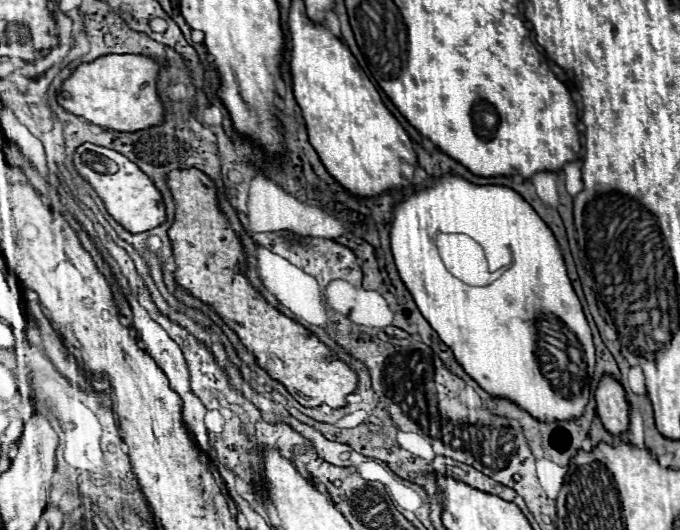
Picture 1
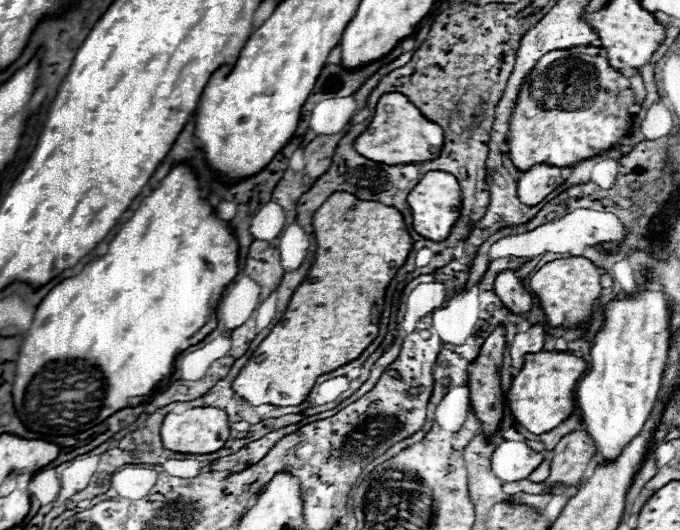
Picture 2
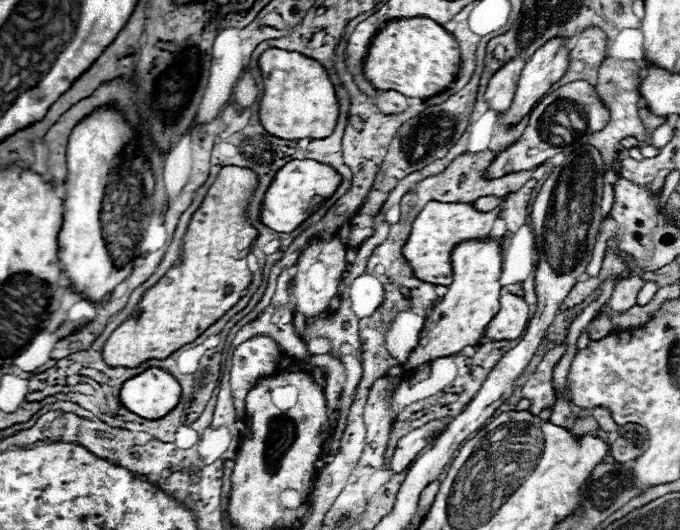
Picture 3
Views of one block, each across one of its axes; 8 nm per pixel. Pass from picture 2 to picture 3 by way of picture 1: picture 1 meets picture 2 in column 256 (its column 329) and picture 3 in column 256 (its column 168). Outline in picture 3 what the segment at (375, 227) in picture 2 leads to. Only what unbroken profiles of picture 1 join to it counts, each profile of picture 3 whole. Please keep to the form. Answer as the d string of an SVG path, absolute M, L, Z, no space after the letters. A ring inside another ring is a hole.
M224 166L208 190L202 208L194 214L188 232L184 236L184 258L182 264L176 268L170 268L166 276L150 288L142 302L140 302L140 316L126 320L120 328L112 332L108 338L102 356L108 366L124 366L124 368L138 368L140 364L158 358L164 360L184 344L194 342L202 332L206 332L218 318L222 318L232 306L238 304L238 300L244 296L244 290L250 286L252 272L246 266L246 254L250 254L252 244L258 236L258 230L250 224L246 208L250 204L250 198L258 186L258 174L250 168L238 168L238 166Z

